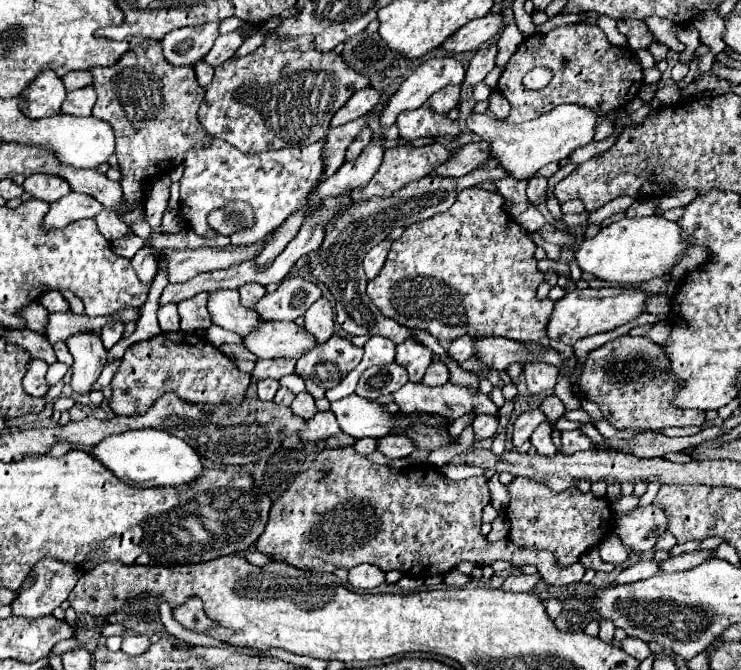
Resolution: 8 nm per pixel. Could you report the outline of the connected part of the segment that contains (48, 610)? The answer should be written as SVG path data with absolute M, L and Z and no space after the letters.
M44 557L40 559L28 573L28 577L32 579L32 585L24 587L18 591L16 599L12 601L12 615L20 615L20 617L32 617L32 619L38 619L38 617L46 617L46 615L52 615L52 611L56 607L60 607L62 601L68 599L68 593L74 589L74 585L78 583L78 577L82 575L80 567L74 565L74 563L66 563L66 561L58 561L58 559L52 559L52 557Z

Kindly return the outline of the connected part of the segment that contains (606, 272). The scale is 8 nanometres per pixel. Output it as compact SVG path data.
M660 215L620 219L608 227L602 227L596 237L584 239L574 249L574 259L584 273L592 273L604 281L616 283L640 283L666 275L678 257L688 249L682 243L680 227L674 221L666 221Z

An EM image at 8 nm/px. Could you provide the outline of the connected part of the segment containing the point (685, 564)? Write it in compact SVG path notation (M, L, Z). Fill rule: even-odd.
M696 549L692 553L682 553L678 557L670 557L668 561L660 563L660 571L662 573L674 573L674 571L686 571L686 569L692 569L708 559L712 559L712 551L714 549L708 549L708 551L702 551L702 549Z

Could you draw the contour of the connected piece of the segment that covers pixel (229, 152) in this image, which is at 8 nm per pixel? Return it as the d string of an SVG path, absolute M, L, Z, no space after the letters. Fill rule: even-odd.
M214 139L208 149L190 149L184 161L184 177L180 179L180 217L200 237L212 237L206 217L212 209L226 205L228 201L246 201L254 207L256 225L234 233L232 245L246 247L272 233L290 213L298 211L306 201L308 193L322 179L322 147L324 143L312 143L308 147L288 147L278 151L242 153L222 139Z

